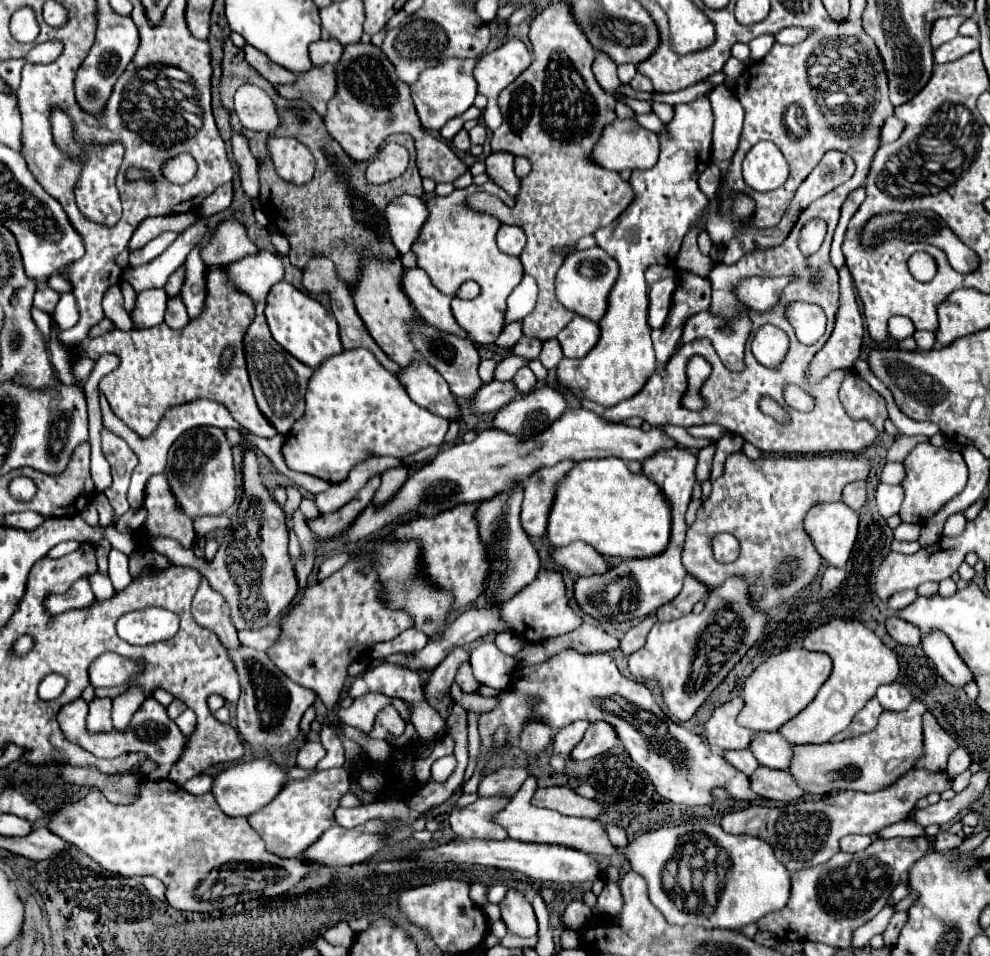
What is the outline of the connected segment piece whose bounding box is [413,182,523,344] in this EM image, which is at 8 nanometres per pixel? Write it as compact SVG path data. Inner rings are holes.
M485 182L481 186L471 184L465 190L455 190L447 198L435 196L427 202L431 214L425 226L421 228L419 240L413 244L413 252L417 254L419 268L427 272L433 286L437 286L443 294L453 294L451 308L457 324L465 328L475 342L491 344L497 340L497 336L505 326L507 296L513 292L515 286L519 286L523 278L523 264L517 256L503 254L497 248L496 234L501 222L493 214L467 208L467 198L475 192L493 194L507 206L515 204L515 200L493 182ZM465 280L475 280L481 286L477 298L459 300L455 296L459 284Z

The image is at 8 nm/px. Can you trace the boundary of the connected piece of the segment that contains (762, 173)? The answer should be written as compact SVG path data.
M757 142L747 152L742 163L742 175L747 186L757 192L769 192L785 184L789 164L781 150L771 142Z

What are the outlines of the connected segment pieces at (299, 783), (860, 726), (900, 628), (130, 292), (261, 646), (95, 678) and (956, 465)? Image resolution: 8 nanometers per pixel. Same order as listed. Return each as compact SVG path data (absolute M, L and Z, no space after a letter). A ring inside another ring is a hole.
M331 768L331 770L315 770L313 776L305 780L287 780L281 792L261 810L251 814L247 820L251 828L265 840L265 850L279 856L279 858L299 858L307 846L311 846L325 828L333 826L333 810L339 806L341 794L349 790L349 772L347 768Z
M877 698L869 700L865 704L865 708L861 712L857 712L857 716L849 724L849 728L843 730L841 734L837 734L833 740L839 742L839 740L845 740L845 738L855 738L855 736L861 736L861 734L871 732L877 726L879 714L881 714L881 704L877 704Z
M891 616L887 620L887 632L893 640L905 646L917 646L921 642L921 630L905 620L899 620L897 616Z
M122 281L121 291L124 295L124 307L129 315L131 315L137 298L137 293L127 281Z
M271 624L271 626L265 626L261 630L241 630L239 640L243 644L249 644L255 650L267 650L279 640L279 634L281 634L279 628Z
M113 652L99 656L89 668L90 684L95 688L105 688L105 686L119 686L127 684L133 680L135 670L141 666L135 666L133 660L127 660L123 656L117 656Z
M917 444L909 456L903 460L907 476L901 482L905 496L899 516L903 522L920 523L939 511L947 500L957 496L967 484L967 466L959 452L947 448L937 448L933 444Z

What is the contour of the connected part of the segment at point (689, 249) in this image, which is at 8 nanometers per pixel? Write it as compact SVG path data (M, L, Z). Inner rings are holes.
M693 228L693 232L689 232L689 236L685 236L683 240L683 246L681 246L681 252L677 254L677 266L679 268L685 268L687 272L691 274L697 274L701 278L707 278L711 268L713 268L713 262L709 256L703 256L699 252L699 246L697 246L697 228Z

